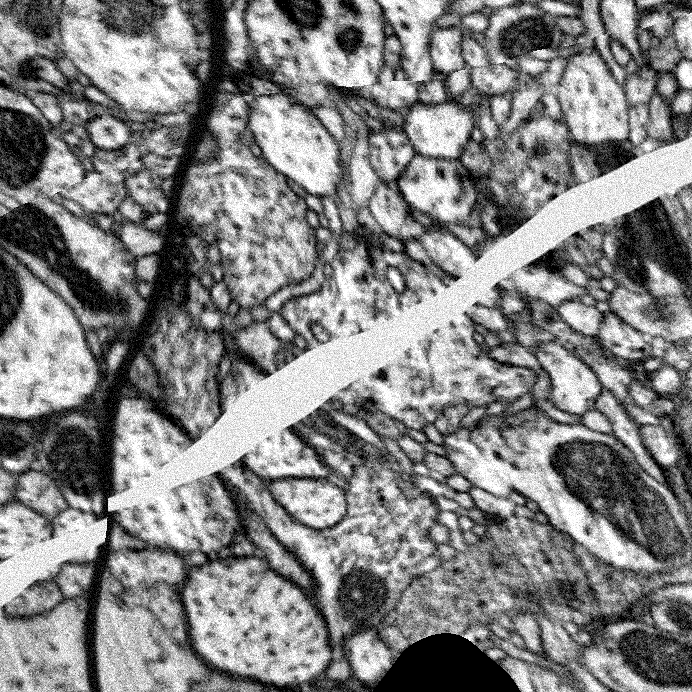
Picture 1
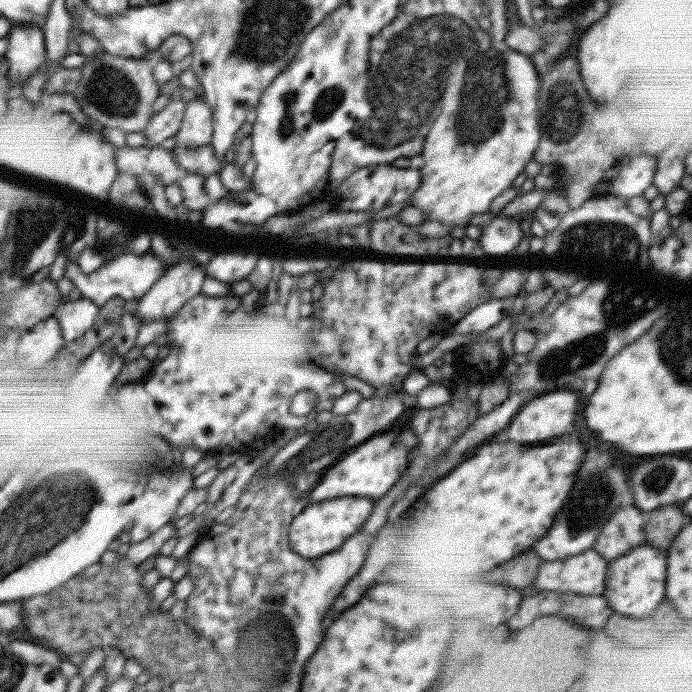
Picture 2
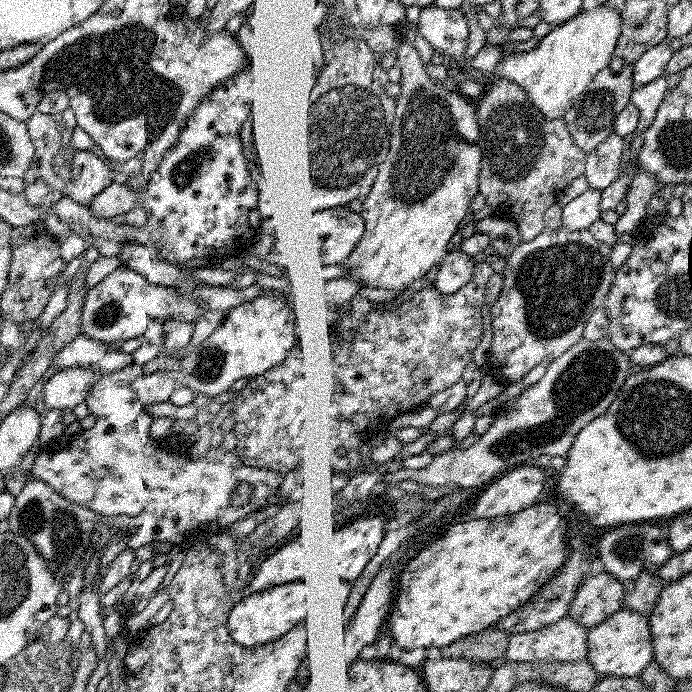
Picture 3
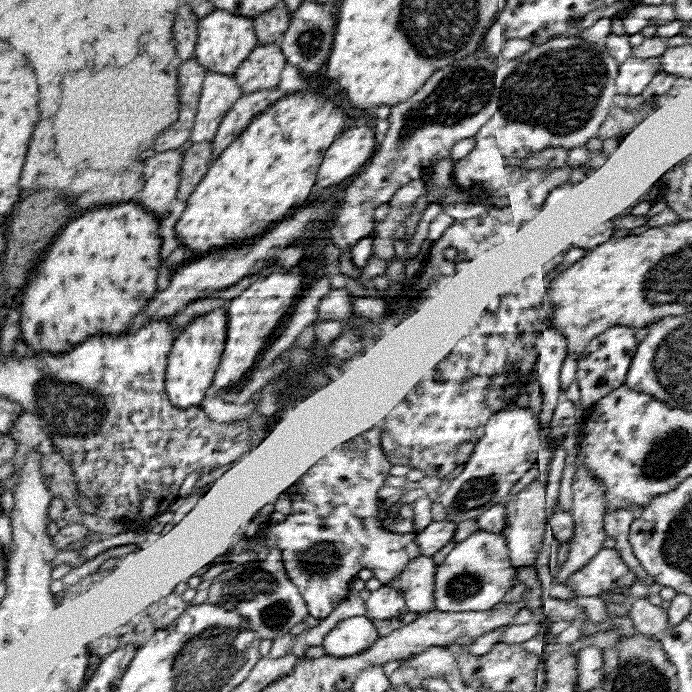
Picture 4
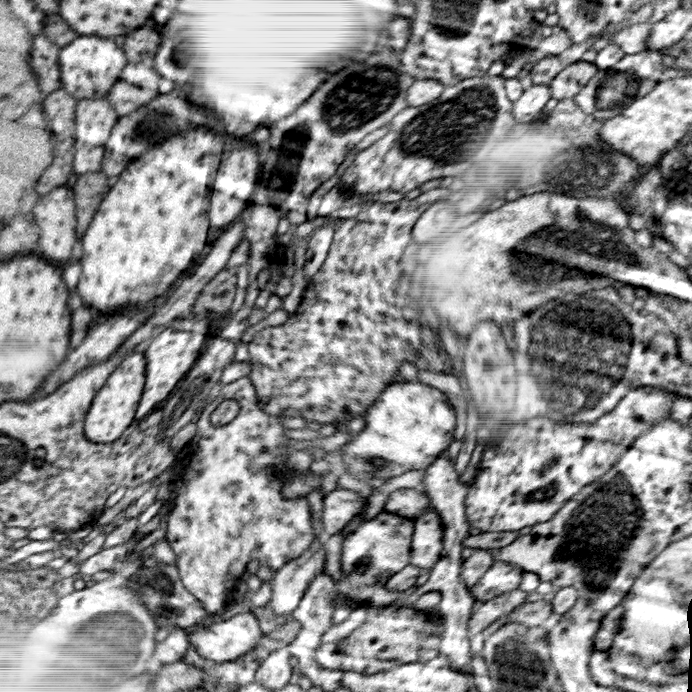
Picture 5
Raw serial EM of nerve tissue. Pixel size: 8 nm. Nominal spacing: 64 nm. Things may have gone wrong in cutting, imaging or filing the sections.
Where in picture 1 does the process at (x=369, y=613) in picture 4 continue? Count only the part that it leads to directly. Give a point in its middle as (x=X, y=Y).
(x=454, y=259)

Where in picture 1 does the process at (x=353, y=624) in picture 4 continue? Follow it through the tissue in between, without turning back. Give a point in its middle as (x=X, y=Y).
(x=576, y=386)

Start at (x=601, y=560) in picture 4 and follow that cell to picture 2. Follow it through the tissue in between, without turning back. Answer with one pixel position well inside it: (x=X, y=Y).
(x=195, y=129)

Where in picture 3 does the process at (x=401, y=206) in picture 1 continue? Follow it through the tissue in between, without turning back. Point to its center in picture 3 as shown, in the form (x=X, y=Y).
(x=152, y=389)

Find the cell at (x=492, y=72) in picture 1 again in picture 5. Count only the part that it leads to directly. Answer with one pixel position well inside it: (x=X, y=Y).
(x=477, y=564)

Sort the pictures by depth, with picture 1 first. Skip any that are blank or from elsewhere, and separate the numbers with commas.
1, 2, 5, 3, 4

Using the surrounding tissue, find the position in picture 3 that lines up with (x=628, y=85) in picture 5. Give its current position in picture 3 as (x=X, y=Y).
(x=598, y=101)

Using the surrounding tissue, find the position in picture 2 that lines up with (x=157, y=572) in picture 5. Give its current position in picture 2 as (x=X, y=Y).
(x=144, y=461)

